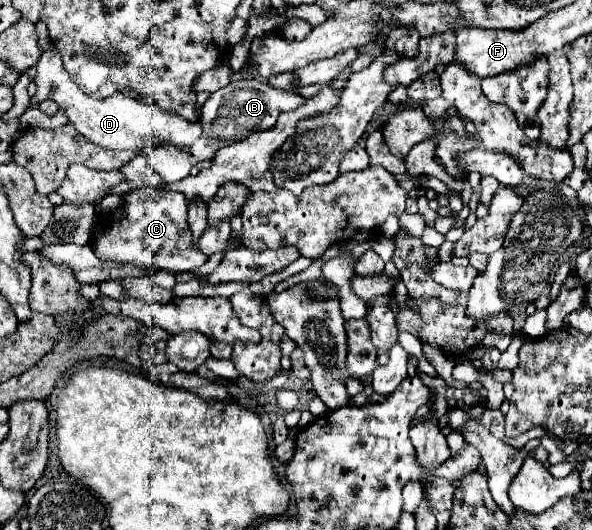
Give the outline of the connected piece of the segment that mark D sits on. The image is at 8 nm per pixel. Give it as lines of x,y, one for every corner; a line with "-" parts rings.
54,47
46,49
38,61
38,73
34,77
34,83
38,85
36,95
30,99
29,108
36,108
44,99
52,99
62,107
68,115
68,119
74,123
76,131
92,141
94,145
100,145
104,149
134,149
134,151
152,151
156,145
176,145
176,147
188,147
202,135
202,125
198,121
190,123
178,113
164,111
154,103
136,101
134,97
126,97
122,93
114,93
108,99
94,99
80,91
80,87
70,79
66,69
62,67
62,55
56,53

